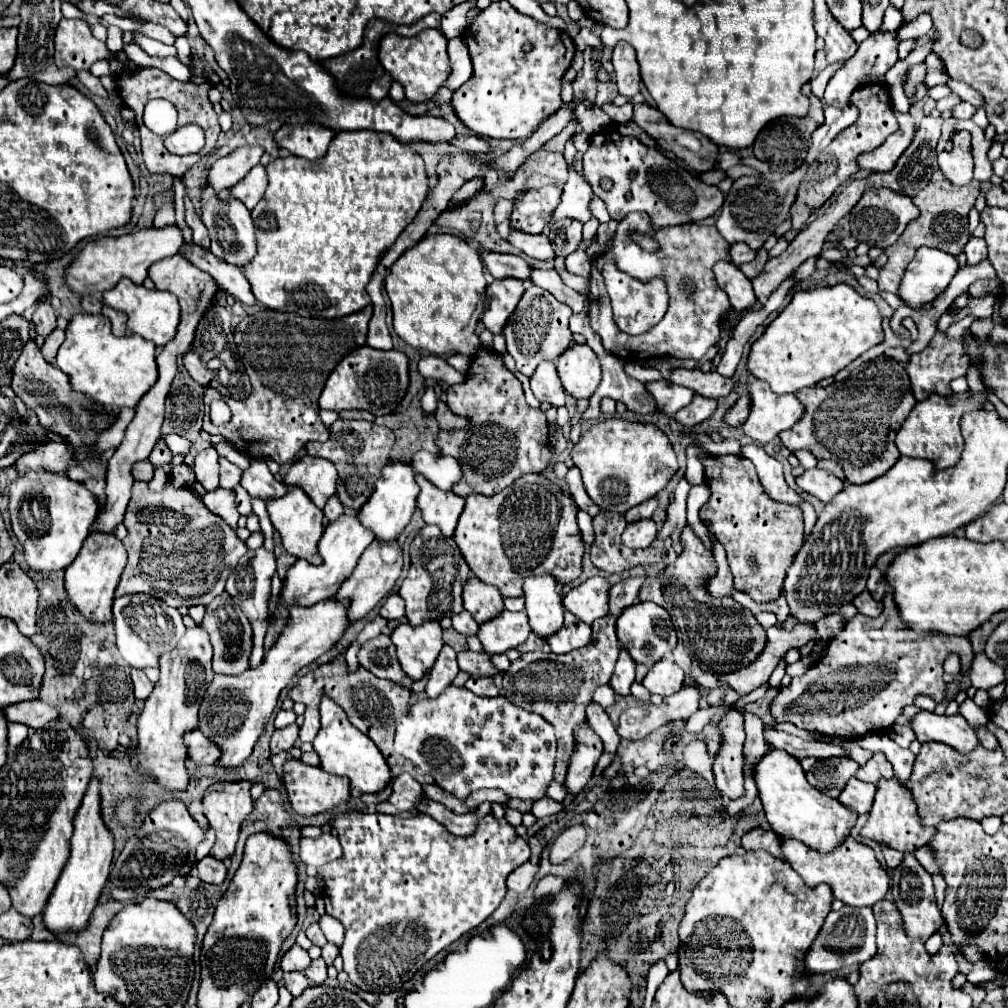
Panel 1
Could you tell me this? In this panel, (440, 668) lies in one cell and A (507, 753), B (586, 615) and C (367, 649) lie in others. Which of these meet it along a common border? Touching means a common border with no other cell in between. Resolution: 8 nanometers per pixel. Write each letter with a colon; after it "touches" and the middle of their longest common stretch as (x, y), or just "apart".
A: touches (440, 693)
B: apart
C: apart

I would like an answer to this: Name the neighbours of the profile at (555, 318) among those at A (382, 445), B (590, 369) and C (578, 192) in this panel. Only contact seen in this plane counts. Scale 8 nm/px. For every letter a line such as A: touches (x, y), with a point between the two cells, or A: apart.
A: apart
B: touches (564, 351)
C: apart

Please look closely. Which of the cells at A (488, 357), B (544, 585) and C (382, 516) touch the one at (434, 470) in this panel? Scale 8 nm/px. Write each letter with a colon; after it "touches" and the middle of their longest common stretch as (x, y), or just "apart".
A: touches (459, 467)
B: apart
C: touches (413, 468)

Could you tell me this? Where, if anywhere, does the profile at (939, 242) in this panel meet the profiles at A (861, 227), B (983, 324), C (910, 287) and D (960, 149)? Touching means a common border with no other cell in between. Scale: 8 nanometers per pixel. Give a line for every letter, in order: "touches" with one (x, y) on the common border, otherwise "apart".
A: touches (907, 224)
B: apart
C: touches (915, 254)
D: touches (951, 181)

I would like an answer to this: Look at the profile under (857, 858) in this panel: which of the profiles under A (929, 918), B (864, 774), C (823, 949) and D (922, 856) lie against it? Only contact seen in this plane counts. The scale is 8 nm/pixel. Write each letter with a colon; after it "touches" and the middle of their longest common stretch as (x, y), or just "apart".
A: touches (890, 879)
B: apart
C: touches (858, 906)
D: apart

